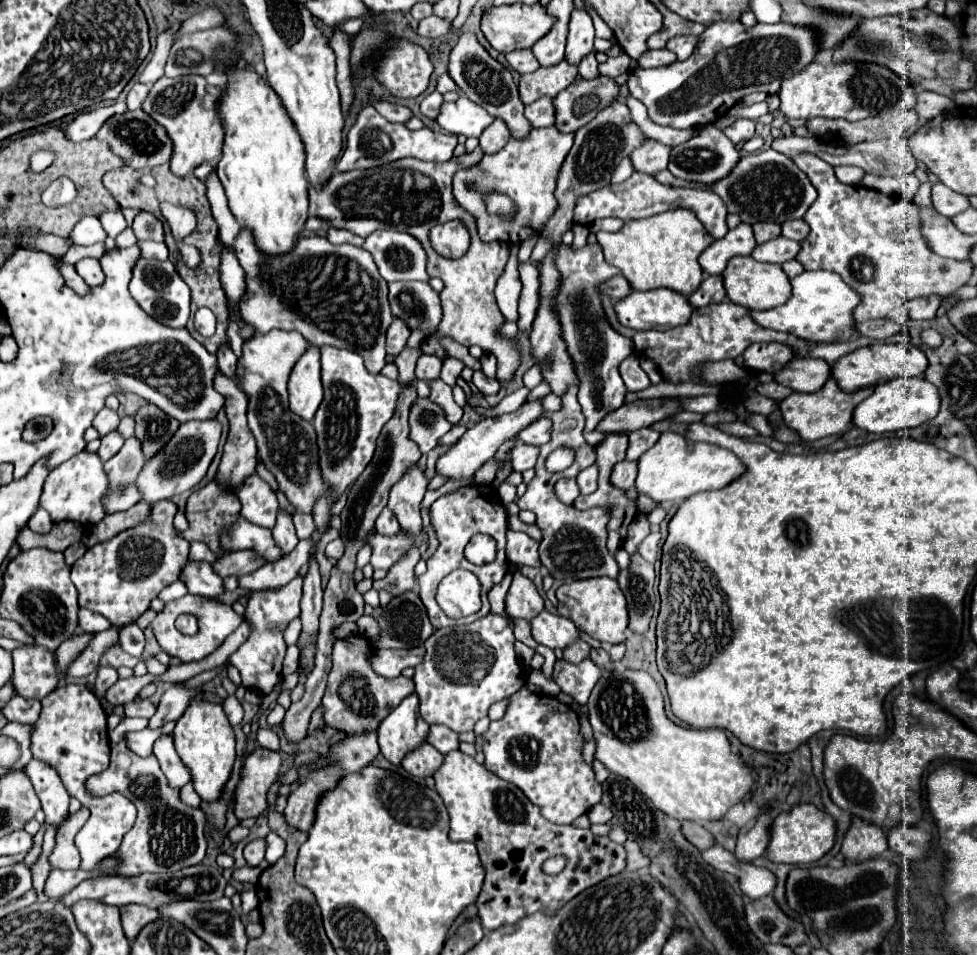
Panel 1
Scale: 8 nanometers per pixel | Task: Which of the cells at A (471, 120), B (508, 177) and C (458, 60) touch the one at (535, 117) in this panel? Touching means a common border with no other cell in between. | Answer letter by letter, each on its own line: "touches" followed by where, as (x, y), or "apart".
A: apart
B: touches (543, 127)
C: touches (526, 118)

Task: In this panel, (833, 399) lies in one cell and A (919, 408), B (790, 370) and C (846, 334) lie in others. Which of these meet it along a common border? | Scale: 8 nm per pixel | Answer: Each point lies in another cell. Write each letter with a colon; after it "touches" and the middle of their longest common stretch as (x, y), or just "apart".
A: touches (858, 404)
B: touches (815, 391)
C: apart

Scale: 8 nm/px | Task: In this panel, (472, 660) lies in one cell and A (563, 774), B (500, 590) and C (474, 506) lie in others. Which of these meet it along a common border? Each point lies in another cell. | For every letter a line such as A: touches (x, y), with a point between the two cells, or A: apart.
A: touches (516, 691)
B: touches (497, 612)
C: touches (463, 623)

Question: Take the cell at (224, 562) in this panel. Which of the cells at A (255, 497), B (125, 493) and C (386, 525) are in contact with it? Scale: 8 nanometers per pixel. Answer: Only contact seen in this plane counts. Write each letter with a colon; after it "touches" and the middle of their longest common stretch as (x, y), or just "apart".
A: apart
B: apart
C: apart

